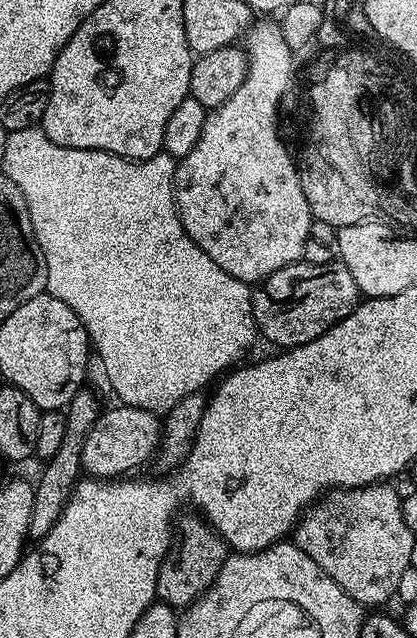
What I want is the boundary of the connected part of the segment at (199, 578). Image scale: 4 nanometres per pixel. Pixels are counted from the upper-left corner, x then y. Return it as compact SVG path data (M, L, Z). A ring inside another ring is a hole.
M192 514L180 516L179 534L159 569L157 599L174 609L190 607L203 595L205 590L213 584L219 569L223 569L226 559L231 554L225 540L205 522L204 518L200 514Z

